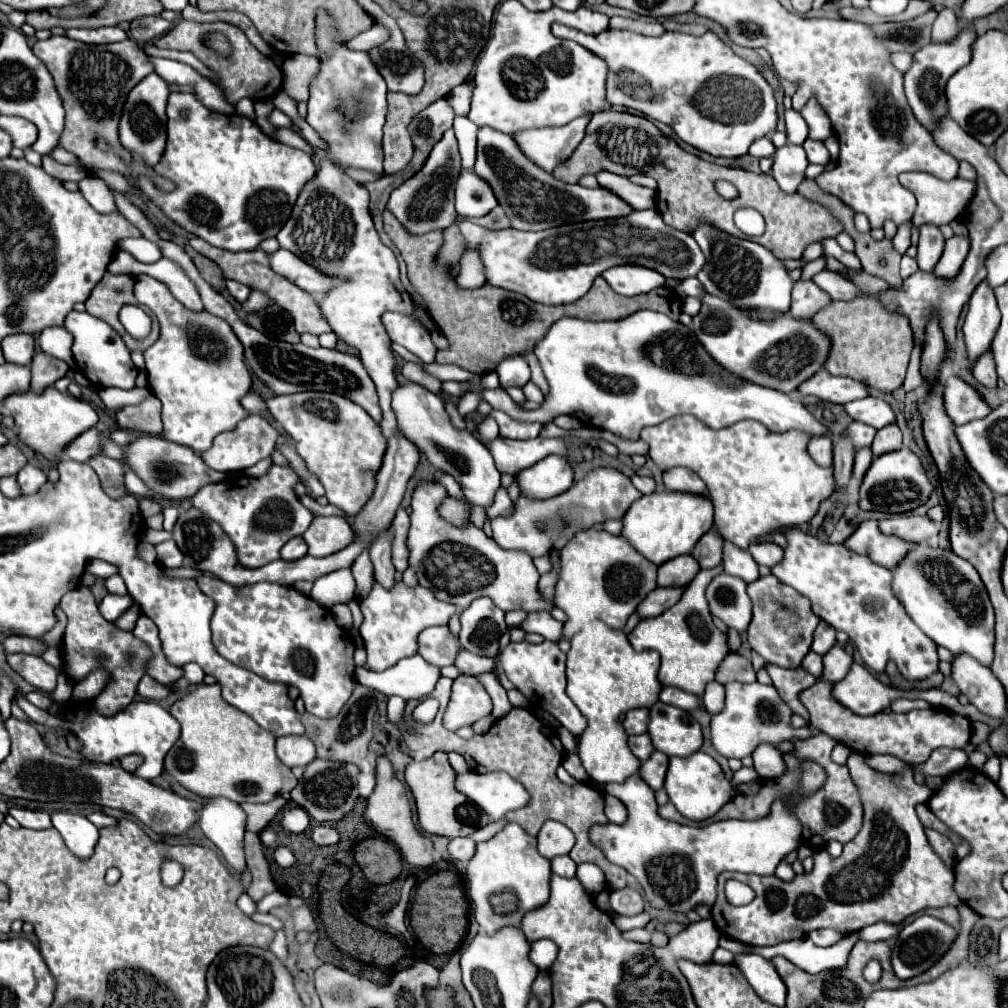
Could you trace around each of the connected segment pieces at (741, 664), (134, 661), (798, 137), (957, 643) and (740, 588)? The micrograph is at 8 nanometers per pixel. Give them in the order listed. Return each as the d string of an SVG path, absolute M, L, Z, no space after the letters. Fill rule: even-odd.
M729 653L715 675L717 683L729 683L729 681L741 681L741 683L753 683L755 681L755 671L751 667L751 661L743 659L737 653Z
M79 587L79 589L69 591L61 599L59 607L67 615L67 627L65 627L65 635L63 635L63 647L61 647L63 659L65 659L63 671L73 681L83 679L89 671L93 671L97 667L105 667L109 673L113 673L111 681L107 683L107 687L101 693L101 705L99 705L99 697L95 703L103 715L115 715L117 711L125 709L133 701L137 683L145 675L145 663L149 661L149 647L139 643L139 639L135 639L131 633L121 631L113 623L105 621L103 615L97 611L97 603L95 603L95 597L89 591L89 587ZM99 655L103 655L105 661L99 663L97 661Z
M795 109L785 111L785 127L787 127L785 133L787 133L789 143L801 145L807 139L807 123L799 111L795 111Z
M917 545L893 569L893 593L905 605L915 625L953 655L969 655L989 667L995 645L995 617L985 585L975 567L941 547Z
M721 573L707 585L705 591L711 615L739 633L745 633L751 623L751 599L745 589L747 583L743 579Z

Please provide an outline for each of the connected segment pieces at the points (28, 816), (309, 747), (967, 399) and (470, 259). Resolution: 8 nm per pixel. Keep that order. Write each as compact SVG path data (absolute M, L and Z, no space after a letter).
M13 807L13 809L9 809L9 815L13 815L21 827L35 830L52 827L51 817L45 811L29 811L29 809Z
M287 735L279 737L275 743L277 757L287 767L305 767L315 759L315 747L313 741L305 735Z
M951 375L943 385L943 405L953 425L965 425L991 411L979 393L955 375Z
M473 251L465 253L465 257L461 259L461 271L455 281L461 289L477 289L477 287L485 285L483 267L481 267L481 261L477 259L477 253L473 253Z

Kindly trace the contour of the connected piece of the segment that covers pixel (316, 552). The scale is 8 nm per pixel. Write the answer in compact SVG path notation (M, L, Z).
M313 513L313 523L303 535L311 557L325 557L343 547L353 539L351 525L341 517L323 517Z

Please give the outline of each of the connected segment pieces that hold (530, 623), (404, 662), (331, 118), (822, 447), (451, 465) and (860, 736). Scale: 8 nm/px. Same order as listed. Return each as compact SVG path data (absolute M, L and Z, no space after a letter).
M533 611L521 623L521 629L525 633L539 633L547 641L557 641L561 637L561 627L563 623L553 619L547 611Z
M413 655L409 659L401 659L401 663L381 673L357 667L355 679L365 687L383 693L385 697L399 695L401 699L411 701L427 697L435 689L435 683L439 679L439 667L431 667L429 663L425 663L425 659Z
M319 11L317 17L317 45L323 53L327 53L327 59L321 61L321 71L311 83L311 99L307 103L307 123L317 131L317 135L327 143L327 157L337 163L341 169L365 169L375 175L383 173L383 125L385 125L385 113L387 113L387 87L381 79L379 71L373 67L373 61L365 51L349 51L345 45L335 43L335 27L333 19Z
M830 436L811 439L809 445L807 445L807 451L809 451L811 459L813 459L815 463L819 463L821 467L831 467L831 463L833 463L833 459L831 459L831 449L833 449L833 443L831 443Z
M407 383L407 385L401 385L393 393L391 407L397 415L397 423L399 423L401 431L405 433L405 437L409 437L437 469L455 477L455 481L461 485L463 495L467 497L469 503L479 505L483 509L493 505L495 493L501 487L501 483L499 483L501 473L497 471L493 457L489 455L489 449L485 445L481 445L473 437L471 431L467 431L467 429L457 431L451 425L441 397L437 397L435 393L427 391L425 387L417 385L417 383Z
M817 679L817 683L805 691L801 691L799 701L809 711L809 727L817 729L837 743L847 745L851 751L861 755L893 755L905 763L923 763L933 749L951 747L963 749L971 737L971 721L963 715L945 709L925 709L925 711L909 711L903 715L897 713L877 713L871 717L851 715L849 709L841 707L831 697L831 683Z

